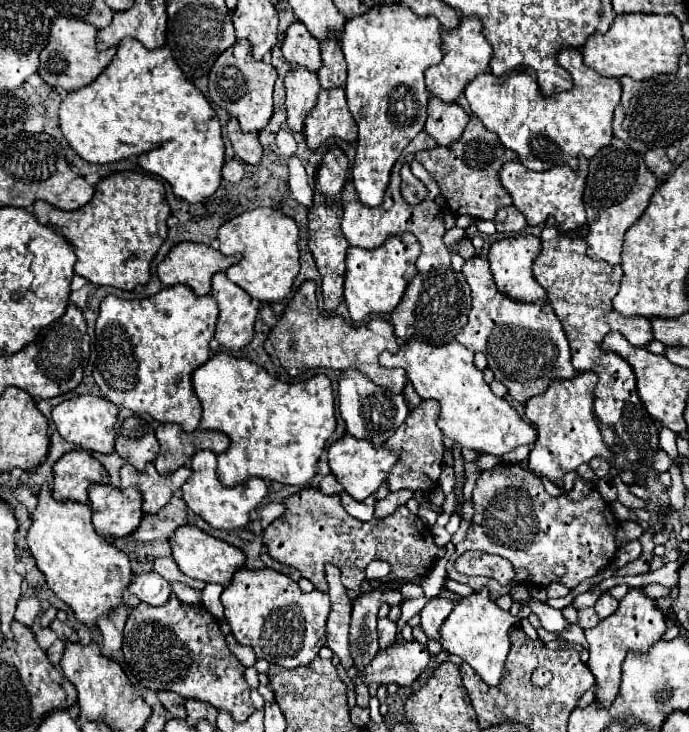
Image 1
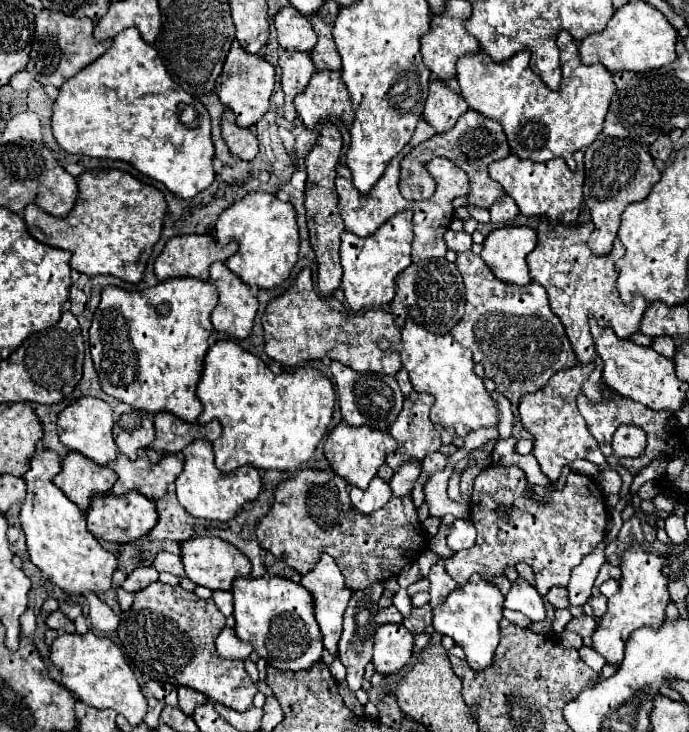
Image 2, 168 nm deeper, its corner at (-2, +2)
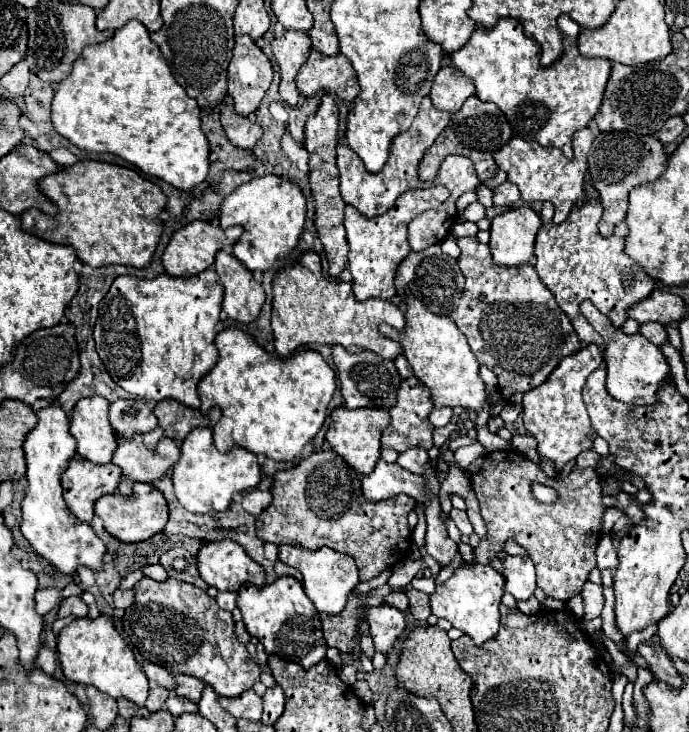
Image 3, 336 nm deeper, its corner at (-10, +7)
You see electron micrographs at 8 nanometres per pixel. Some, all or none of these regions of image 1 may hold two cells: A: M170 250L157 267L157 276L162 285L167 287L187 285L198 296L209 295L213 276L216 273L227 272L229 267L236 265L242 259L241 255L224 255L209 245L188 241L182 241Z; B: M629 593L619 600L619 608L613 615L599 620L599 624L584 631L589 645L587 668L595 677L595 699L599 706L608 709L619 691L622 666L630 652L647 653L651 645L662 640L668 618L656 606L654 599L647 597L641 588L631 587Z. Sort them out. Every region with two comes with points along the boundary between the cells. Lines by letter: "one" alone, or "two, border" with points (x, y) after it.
A: one
B: one

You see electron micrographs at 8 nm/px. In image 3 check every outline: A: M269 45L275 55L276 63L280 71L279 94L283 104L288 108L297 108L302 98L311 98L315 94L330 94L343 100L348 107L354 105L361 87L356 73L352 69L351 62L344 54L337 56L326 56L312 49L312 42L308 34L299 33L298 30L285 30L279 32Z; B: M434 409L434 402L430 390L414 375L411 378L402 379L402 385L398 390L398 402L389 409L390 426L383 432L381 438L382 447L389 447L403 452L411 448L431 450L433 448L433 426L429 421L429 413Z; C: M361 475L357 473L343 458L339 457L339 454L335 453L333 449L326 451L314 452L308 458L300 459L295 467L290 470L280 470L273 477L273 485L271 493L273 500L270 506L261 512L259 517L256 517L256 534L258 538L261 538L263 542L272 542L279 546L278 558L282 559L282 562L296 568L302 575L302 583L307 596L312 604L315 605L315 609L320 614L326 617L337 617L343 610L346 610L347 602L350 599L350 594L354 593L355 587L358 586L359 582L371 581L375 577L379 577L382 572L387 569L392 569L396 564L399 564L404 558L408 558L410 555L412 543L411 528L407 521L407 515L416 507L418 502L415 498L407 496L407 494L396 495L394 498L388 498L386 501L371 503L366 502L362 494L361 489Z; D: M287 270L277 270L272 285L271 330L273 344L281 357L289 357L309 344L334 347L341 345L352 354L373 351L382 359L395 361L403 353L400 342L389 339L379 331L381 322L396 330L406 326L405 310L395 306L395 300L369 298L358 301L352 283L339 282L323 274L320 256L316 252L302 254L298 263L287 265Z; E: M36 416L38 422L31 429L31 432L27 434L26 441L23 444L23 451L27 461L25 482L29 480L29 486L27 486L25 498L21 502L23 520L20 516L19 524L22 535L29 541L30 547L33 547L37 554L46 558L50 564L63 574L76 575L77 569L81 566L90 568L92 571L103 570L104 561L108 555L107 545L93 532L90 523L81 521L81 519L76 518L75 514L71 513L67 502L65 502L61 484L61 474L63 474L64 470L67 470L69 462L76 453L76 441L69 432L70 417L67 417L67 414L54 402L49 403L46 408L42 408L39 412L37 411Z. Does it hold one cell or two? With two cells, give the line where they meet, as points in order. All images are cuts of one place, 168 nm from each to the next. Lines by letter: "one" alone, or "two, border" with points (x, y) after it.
A: two, border (312, 49), (295, 79), (295, 85), (301, 98)
B: one
C: two, border (279, 547), (285, 544), (307, 549), (324, 545), (335, 548), (352, 558), (360, 580)
D: one
E: one

